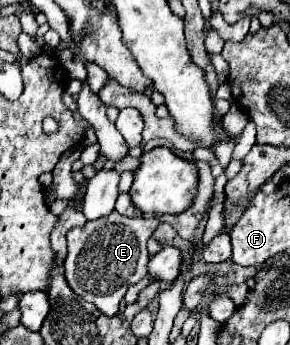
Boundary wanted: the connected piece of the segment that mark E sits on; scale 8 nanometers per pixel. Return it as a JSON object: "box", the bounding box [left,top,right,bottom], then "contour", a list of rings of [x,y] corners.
{"box":[64,210,160,316],"contour":[[[112,210],[108,216],[72,228],[68,238],[68,256],[64,260],[66,282],[72,292],[86,302],[92,302],[102,314],[114,316],[128,286],[148,276],[148,250],[146,242],[156,230],[160,220],[128,218]]]}

